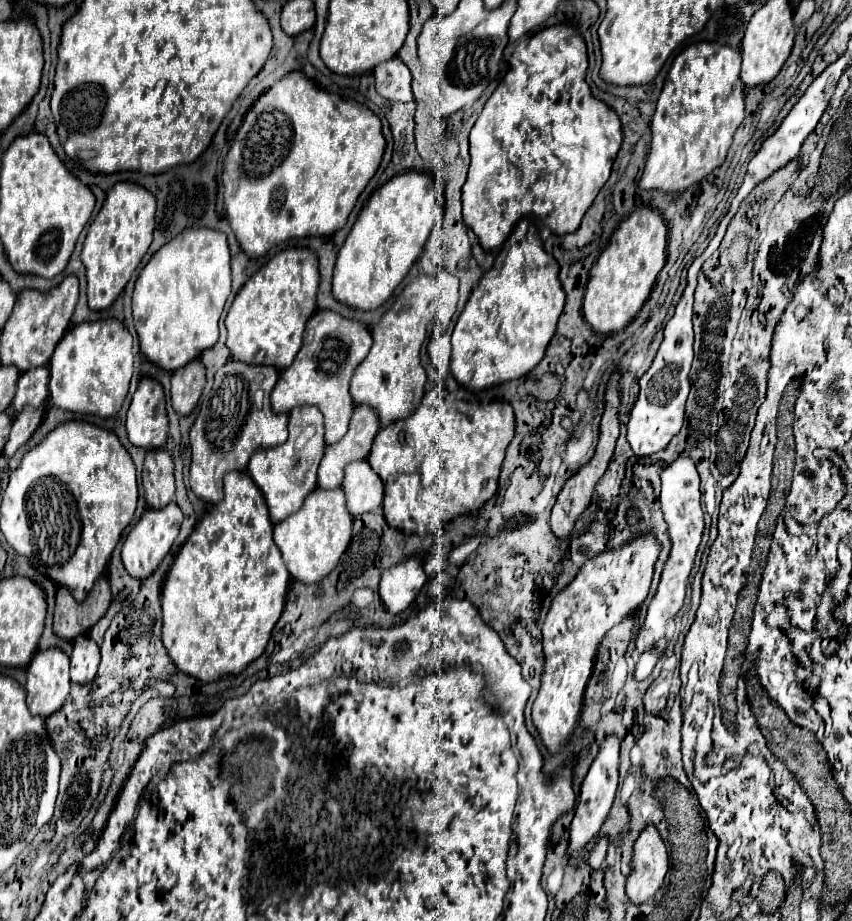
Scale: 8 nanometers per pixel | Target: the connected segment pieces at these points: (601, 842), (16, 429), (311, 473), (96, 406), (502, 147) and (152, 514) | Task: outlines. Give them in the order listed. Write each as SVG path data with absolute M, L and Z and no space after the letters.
M600 836L598 842L596 842L596 846L592 848L590 858L588 858L588 864L590 864L594 870L600 870L600 868L602 868L602 862L604 862L606 852L608 852L608 844L610 844L608 838L606 838L606 836Z
M24 408L24 412L20 412L20 416L16 416L16 420L14 420L14 426L12 426L8 444L2 450L2 456L6 456L6 458L14 456L14 452L30 440L30 436L34 434L34 430L42 422L42 418L44 418L42 410Z
M302 406L290 412L288 420L288 440L276 448L256 450L248 464L248 474L262 490L264 500L270 510L272 524L282 522L296 510L304 498L316 488L316 470L324 454L324 420L316 406Z
M108 318L76 324L64 334L50 360L52 404L72 412L96 414L100 418L114 416L128 394L132 368L132 336L122 322Z
M544 28L518 42L510 58L508 74L484 104L484 110L470 132L470 170L462 188L462 206L464 224L472 228L486 252L500 248L514 230L514 222L528 216L542 220L554 234L576 232L596 194L606 184L614 158L622 146L622 126L616 112L590 94L584 80L586 68L586 44L576 28Z
M170 502L162 510L146 510L122 546L122 562L124 562L124 568L128 570L128 574L138 580L144 580L150 574L154 574L154 570L160 566L164 556L168 554L174 538L178 536L180 524L182 524L182 512L176 502Z

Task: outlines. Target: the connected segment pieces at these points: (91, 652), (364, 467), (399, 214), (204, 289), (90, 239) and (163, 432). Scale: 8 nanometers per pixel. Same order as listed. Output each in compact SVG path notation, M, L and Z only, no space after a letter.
M78 636L74 640L74 650L70 656L70 678L76 684L88 684L94 680L100 664L100 648L88 638Z
M366 460L352 462L344 468L342 490L346 494L346 508L352 516L360 516L382 506L382 480L372 472Z
M424 172L394 176L374 190L338 252L332 280L332 294L336 300L356 310L380 308L422 254L434 226L434 210L434 178Z
M190 228L166 242L144 266L132 296L134 326L140 352L162 370L174 372L212 348L218 340L218 320L230 294L230 250L226 234L210 228Z
M118 182L106 194L104 206L88 228L82 248L82 262L86 266L86 292L92 310L108 308L128 284L132 272L140 264L152 242L156 216L156 198L140 184Z
M142 378L126 418L126 432L132 446L156 450L166 444L168 418L164 408L162 384L154 378Z

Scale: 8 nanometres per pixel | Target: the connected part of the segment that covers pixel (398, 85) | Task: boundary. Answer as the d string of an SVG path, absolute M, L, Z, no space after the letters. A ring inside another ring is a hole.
M390 58L374 68L376 76L376 92L386 100L396 102L412 102L414 94L410 88L410 70L408 66L398 58Z

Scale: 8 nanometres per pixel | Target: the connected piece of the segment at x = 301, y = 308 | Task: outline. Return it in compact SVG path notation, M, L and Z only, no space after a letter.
M286 248L274 254L236 294L228 316L226 346L234 360L246 364L288 368L302 348L302 332L308 318L316 312L318 258L308 248Z

